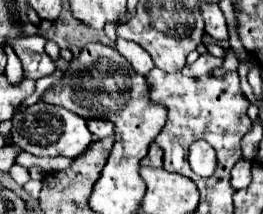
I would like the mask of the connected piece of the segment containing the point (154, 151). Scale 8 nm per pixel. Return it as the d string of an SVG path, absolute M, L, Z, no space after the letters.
M152 144L148 148L148 154L142 158L142 166L154 166L154 168L162 166L162 150L160 150L160 146Z

